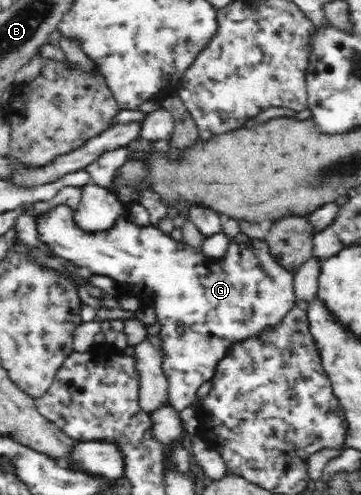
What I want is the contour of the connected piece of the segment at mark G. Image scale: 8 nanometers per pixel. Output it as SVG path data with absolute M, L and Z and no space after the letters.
M59 204L46 212L42 212L34 216L35 227L37 230L37 237L40 243L43 243L49 251L52 251L56 256L62 257L68 262L73 262L77 266L87 267L92 271L94 275L106 276L113 281L115 281L117 288L121 284L128 284L127 290L131 289L133 296L141 300L144 306L150 305L154 307L154 312L156 314L156 321L159 325L159 337L163 338L163 347L165 350L165 359L163 362L163 367L165 370L165 376L167 376L167 381L169 382L169 404L177 412L180 412L185 407L191 407L193 405L197 393L197 389L209 381L214 376L217 364L227 355L227 349L231 345L237 343L239 340L245 339L247 336L257 334L266 328L267 326L272 326L276 324L289 310L292 309L293 304L298 303L296 297L293 295L293 279L294 275L287 273L282 267L278 266L278 263L269 255L268 245L265 240L259 240L254 238L249 238L243 233L238 233L237 235L229 238L229 248L227 253L223 258L211 259L207 257L201 249L195 249L189 246L187 243L181 240L175 240L171 238L170 234L159 230L155 226L139 226L133 223L127 215L119 217L119 221L115 223L115 227L107 229L107 231L96 231L88 232L77 223L77 220L73 218L74 210L65 204Z

